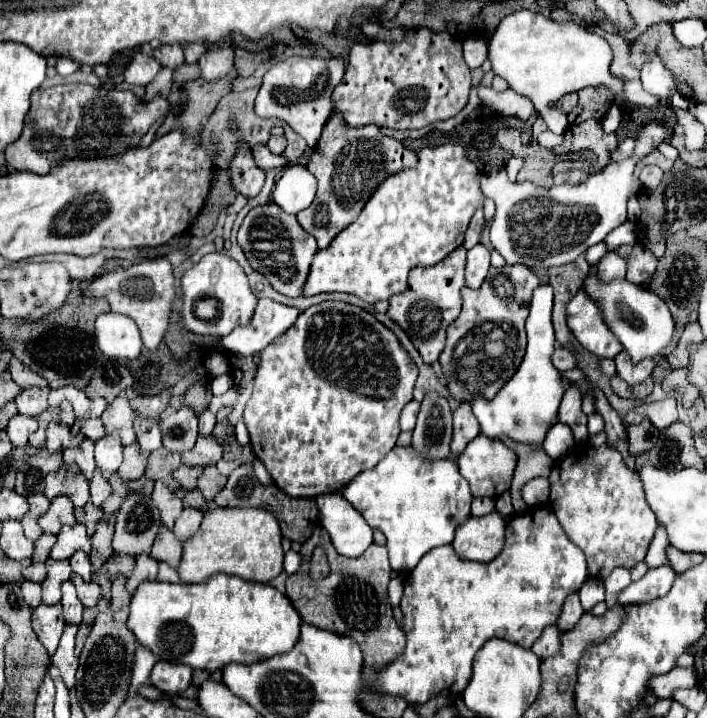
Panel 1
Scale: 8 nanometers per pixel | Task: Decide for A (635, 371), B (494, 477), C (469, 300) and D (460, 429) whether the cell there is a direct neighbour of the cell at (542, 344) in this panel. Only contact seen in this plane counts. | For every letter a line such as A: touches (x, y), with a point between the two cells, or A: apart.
A: apart
B: touches (489, 437)
C: touches (523, 355)
D: touches (475, 417)

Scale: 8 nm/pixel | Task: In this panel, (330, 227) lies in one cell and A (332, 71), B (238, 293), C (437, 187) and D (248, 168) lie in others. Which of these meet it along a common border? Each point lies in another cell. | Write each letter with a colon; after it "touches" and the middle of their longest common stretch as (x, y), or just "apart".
A: touches (322, 129)
B: apart
C: touches (368, 200)
D: apart

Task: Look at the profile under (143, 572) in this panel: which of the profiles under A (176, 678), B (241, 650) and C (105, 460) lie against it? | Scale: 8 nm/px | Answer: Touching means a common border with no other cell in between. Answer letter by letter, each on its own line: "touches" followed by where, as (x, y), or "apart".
A: apart
B: touches (142, 582)
C: apart

